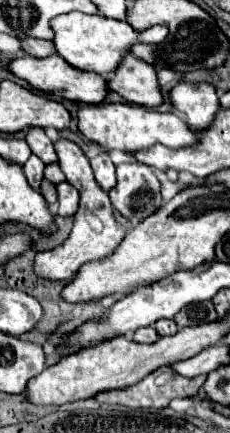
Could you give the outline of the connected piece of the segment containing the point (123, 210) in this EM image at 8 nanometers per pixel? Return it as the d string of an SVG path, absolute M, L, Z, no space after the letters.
M142 162L118 164L116 166L116 186L110 190L112 206L124 218L140 218L154 214L162 196L158 196L158 178L154 170Z

